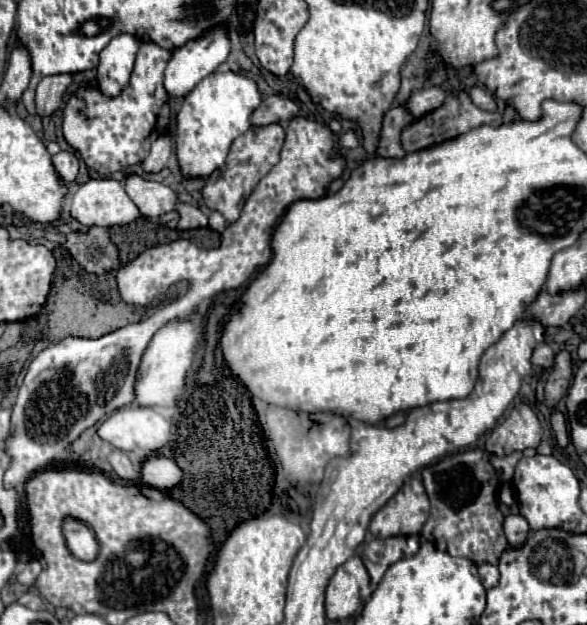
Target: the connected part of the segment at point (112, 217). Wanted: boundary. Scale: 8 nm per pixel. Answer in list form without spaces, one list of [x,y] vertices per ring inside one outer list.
[[[97,177],[83,183],[73,195],[71,215],[87,227],[127,225],[141,217],[123,185],[109,177]]]

